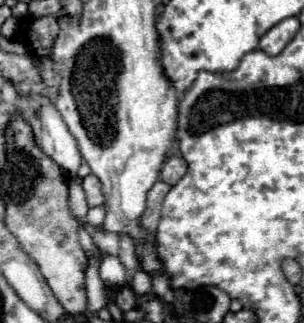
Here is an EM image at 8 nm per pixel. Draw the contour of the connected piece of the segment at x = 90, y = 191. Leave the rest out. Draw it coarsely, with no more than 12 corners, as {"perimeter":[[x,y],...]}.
{"perimeter":[[88,174],[82,180],[88,206],[104,204],[100,180]]}

